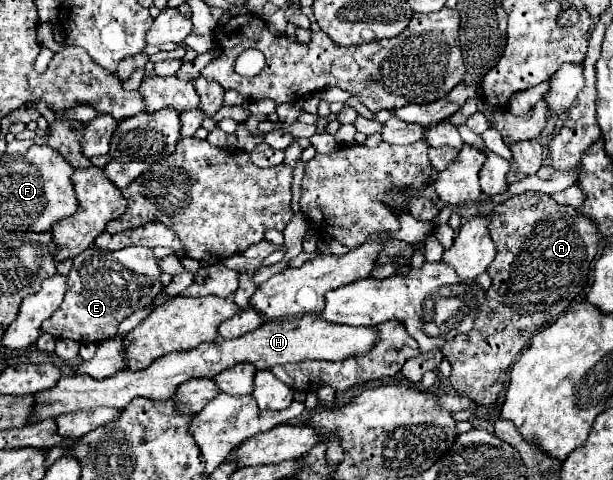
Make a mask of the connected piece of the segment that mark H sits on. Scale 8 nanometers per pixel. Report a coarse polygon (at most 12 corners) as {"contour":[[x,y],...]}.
{"contour":[[319,315],[169,353],[97,381],[67,375],[33,395],[27,423],[171,399],[187,379],[365,353],[373,327]]}

